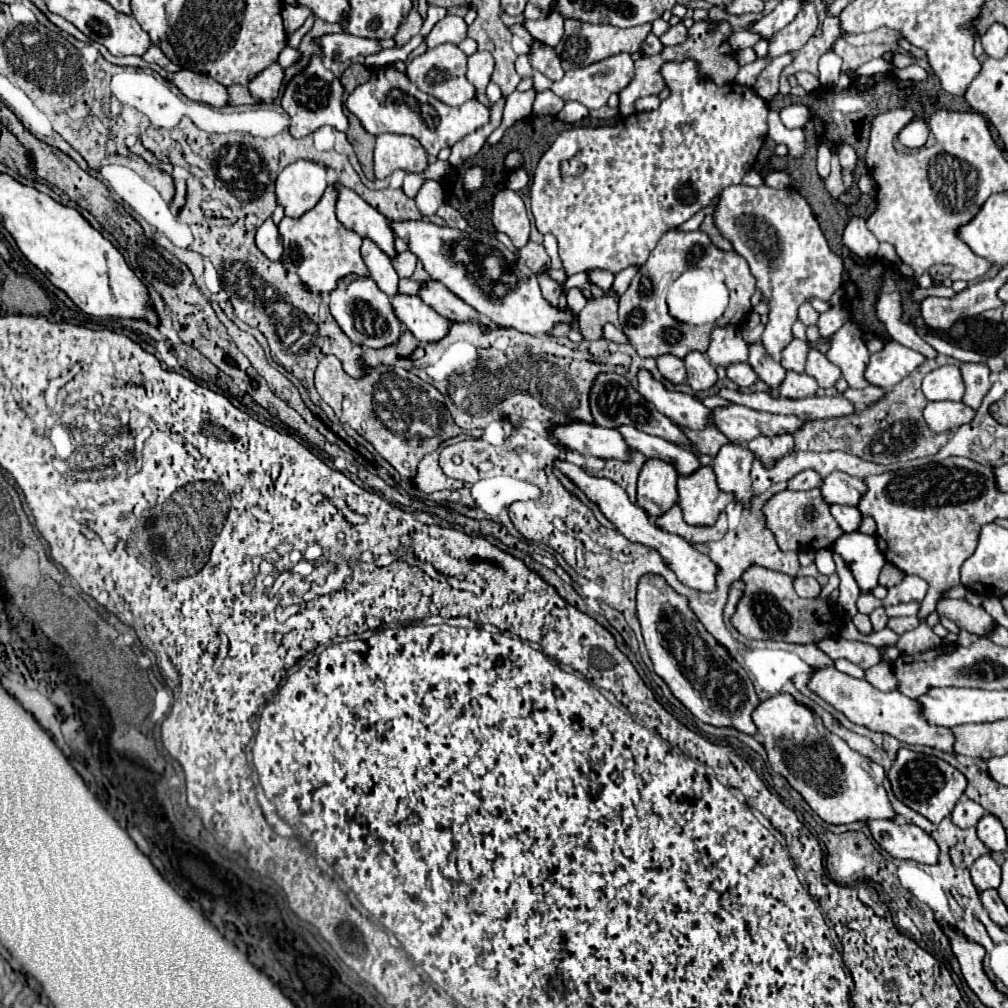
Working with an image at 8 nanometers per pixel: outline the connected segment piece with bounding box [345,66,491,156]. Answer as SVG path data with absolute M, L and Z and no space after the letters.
M383 66L373 70L371 78L365 84L359 84L347 98L345 106L359 118L363 128L369 134L407 134L421 142L421 146L427 150L427 154L437 156L439 150L451 148L457 144L463 136L473 134L481 126L485 126L491 118L491 108L481 104L479 100L469 100L457 108L451 108L437 98L421 92L409 78L395 70L393 66Z

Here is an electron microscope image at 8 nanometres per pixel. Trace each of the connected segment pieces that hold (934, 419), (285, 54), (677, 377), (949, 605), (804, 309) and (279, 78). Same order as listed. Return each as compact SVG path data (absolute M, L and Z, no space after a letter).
M929 402L923 410L925 422L933 432L945 432L963 426L965 422L971 422L975 410L965 406L963 402Z
M285 46L285 48L281 50L277 62L279 62L283 68L287 68L287 66L291 66L297 58L299 58L299 52L297 52L295 48L291 48L291 46Z
M671 354L659 356L659 358L657 358L657 368L659 368L659 372L661 372L667 380L671 380L671 382L675 382L675 384L681 384L681 382L687 380L685 364L683 364L683 360L677 358L677 356L671 356Z
M939 598L937 612L939 616L947 616L949 620L953 620L959 628L975 632L977 636L983 636L987 630L995 626L993 618L981 606L971 606L967 600Z
M805 302L805 304L801 306L801 310L799 310L799 318L801 318L801 322L803 322L805 326L813 326L813 324L817 324L817 320L819 320L819 312L811 306L811 302Z
M271 64L263 72L259 72L251 82L249 82L249 92L255 100L261 102L271 102L277 98L279 88L283 82L283 68L279 64Z

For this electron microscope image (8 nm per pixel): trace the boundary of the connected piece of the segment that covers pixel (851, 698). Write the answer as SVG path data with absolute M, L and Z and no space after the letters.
M835 666L813 668L813 674L809 678L809 688L819 698L829 702L835 710L839 710L845 718L849 718L853 724L865 726L865 728L875 730L875 732L889 734L889 736L893 736L901 742L907 742L907 744L923 744L923 746L931 746L931 748L953 754L953 734L951 734L951 730L927 724L923 714L921 714L921 706L917 706L915 700L903 696L897 690L881 692L865 680L857 680L853 676L847 676L847 674L839 672Z

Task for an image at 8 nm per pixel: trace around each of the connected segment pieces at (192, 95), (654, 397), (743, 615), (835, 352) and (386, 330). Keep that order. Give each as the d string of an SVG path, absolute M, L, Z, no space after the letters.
M179 70L173 72L171 82L189 98L195 102L203 102L209 106L225 106L229 102L227 88L215 82L211 76L197 74L191 70Z
M639 370L635 376L635 390L647 398L661 414L671 418L679 426L703 428L707 424L709 408L705 408L695 396L665 388L663 382L653 378L649 370Z
M751 564L743 574L741 582L745 584L743 596L737 602L737 610L731 616L733 628L747 636L759 640L781 640L793 644L817 642L821 638L837 636L835 628L839 628L839 618L829 610L829 598L799 598L793 590L793 578L775 570L769 570L759 564Z
M855 322L843 324L829 338L829 350L825 356L841 368L841 374L851 388L867 386L863 370L869 362L869 350L861 340L861 330Z
M359 274L343 276L337 282L337 288L329 294L329 306L339 328L353 340L353 344L381 348L397 342L397 338L403 332L403 324L395 318L387 294L379 290L379 286L369 276L359 276Z

